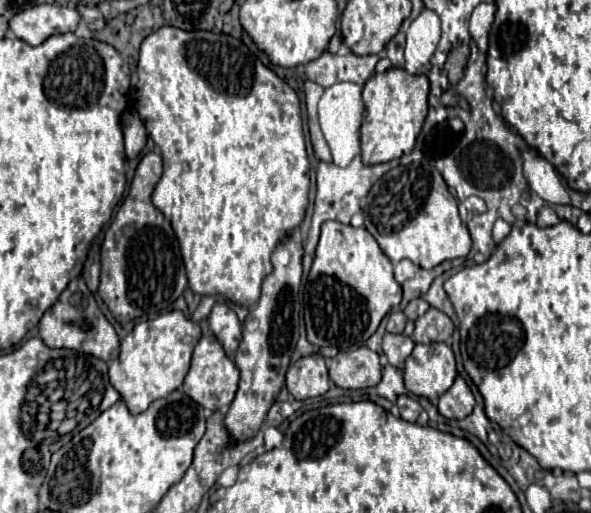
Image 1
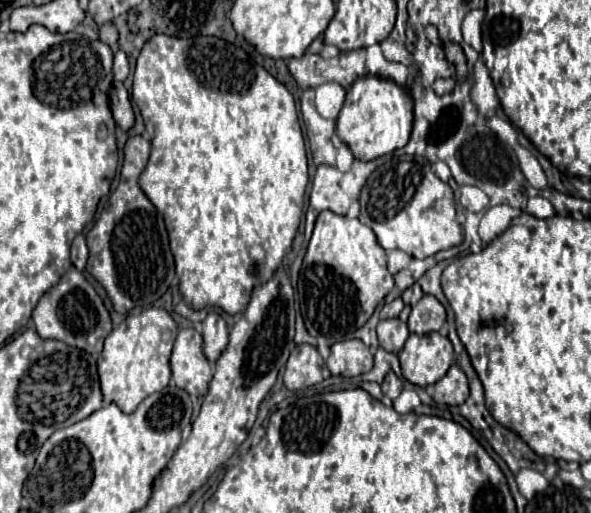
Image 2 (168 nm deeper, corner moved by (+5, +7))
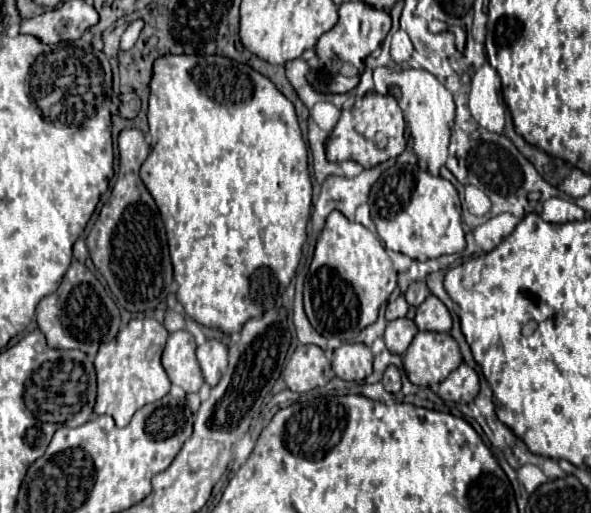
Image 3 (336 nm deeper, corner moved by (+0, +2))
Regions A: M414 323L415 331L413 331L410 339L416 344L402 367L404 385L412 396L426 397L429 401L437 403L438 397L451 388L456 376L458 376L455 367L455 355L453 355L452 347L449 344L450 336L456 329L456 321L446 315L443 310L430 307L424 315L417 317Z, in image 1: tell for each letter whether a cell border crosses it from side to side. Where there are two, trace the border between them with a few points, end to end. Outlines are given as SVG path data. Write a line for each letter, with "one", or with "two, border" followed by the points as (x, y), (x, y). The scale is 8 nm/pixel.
A: two, border (448, 341), (432, 342), (416, 344)

